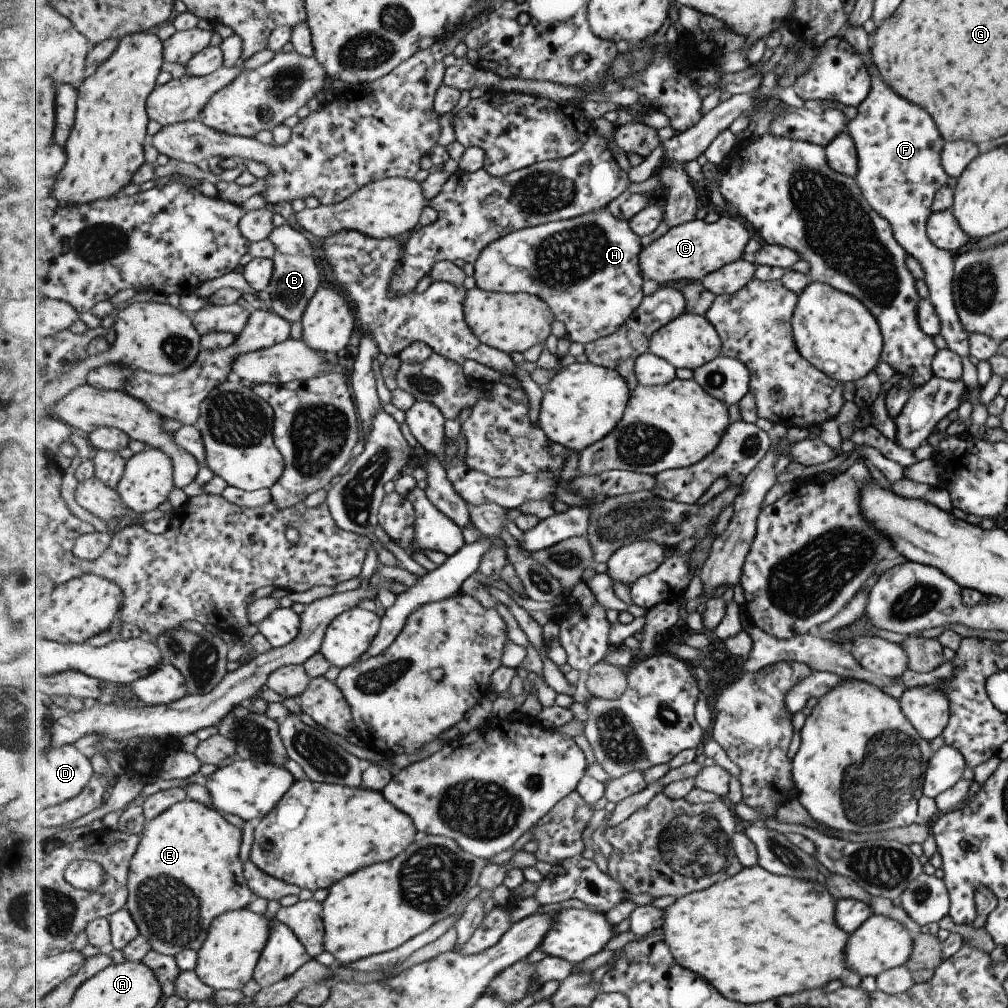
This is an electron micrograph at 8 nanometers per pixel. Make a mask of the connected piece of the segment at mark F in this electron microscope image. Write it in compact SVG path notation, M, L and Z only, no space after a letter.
M880 76L870 77L869 92L855 109L856 115L845 126L845 131L855 140L857 172L854 180L869 206L890 224L895 242L921 266L924 274L923 280L928 288L928 301L937 313L940 322L939 335L947 344L947 349L956 352L960 358L969 356L968 334L959 322L952 299L952 264L955 256L951 251L944 251L933 246L926 235L926 220L932 213L930 204L933 195L938 188L945 185L947 177L940 161L944 140L935 128L933 120L929 118L929 114L917 105L910 104L908 100L897 96L889 87L885 86Z

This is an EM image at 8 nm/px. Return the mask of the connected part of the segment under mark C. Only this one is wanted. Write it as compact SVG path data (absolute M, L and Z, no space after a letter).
M733 215L722 216L717 222L709 224L704 219L692 220L691 222L671 227L663 236L655 239L649 245L645 245L640 254L640 267L645 280L654 280L658 286L679 282L679 280L702 281L706 276L723 268L727 263L735 262L741 258L743 248L751 240L751 232L743 224L743 220L733 218Z

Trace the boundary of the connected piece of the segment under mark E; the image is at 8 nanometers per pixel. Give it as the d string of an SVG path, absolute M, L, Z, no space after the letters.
M190 798L174 804L169 810L147 823L147 826L143 828L141 833L138 851L131 861L126 909L131 912L137 926L140 928L140 934L143 934L151 942L153 949L164 955L178 955L186 950L200 951L201 947L204 946L204 942L208 939L208 932L213 920L223 913L245 908L257 898L253 889L247 884L247 878L244 876L244 863L241 862L241 856L239 856L241 854L241 844L243 844L243 832L241 832L240 828L227 822L219 812L206 808L205 804L193 801Z

